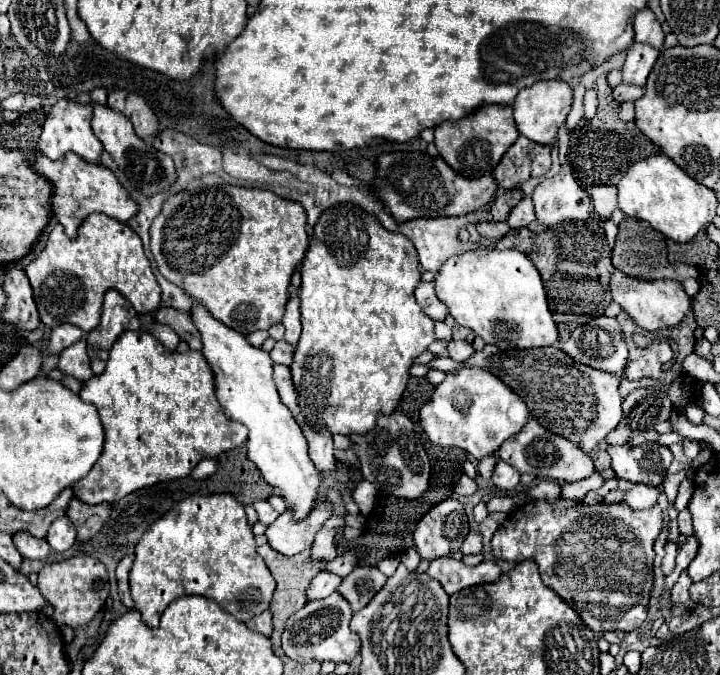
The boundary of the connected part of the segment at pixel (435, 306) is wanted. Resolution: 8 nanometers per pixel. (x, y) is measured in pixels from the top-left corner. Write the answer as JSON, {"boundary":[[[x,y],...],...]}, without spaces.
{"boundary":[[[421,282],[415,290],[415,298],[423,312],[433,320],[445,320],[445,316],[449,314],[447,306],[435,294],[435,282]]]}

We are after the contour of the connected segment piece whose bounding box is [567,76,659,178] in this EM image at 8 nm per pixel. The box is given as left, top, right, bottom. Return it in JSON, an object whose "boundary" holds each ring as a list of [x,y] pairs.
{"boundary":[[[605,76],[597,80],[597,94],[599,94],[599,108],[591,120],[577,124],[573,138],[569,142],[567,158],[573,172],[583,172],[583,174],[603,172],[603,174],[619,174],[619,178],[623,178],[623,174],[633,162],[639,162],[643,158],[649,158],[651,154],[657,154],[659,148],[653,142],[649,142],[649,138],[645,138],[641,132],[637,132],[637,126],[633,122],[621,122],[617,118],[619,104],[613,100],[611,88],[607,86]]]}

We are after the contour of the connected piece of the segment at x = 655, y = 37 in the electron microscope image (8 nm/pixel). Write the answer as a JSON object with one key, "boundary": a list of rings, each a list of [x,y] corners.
{"boundary":[[[649,8],[641,10],[641,14],[637,14],[633,26],[635,26],[635,42],[649,44],[657,50],[663,48],[663,38],[665,38],[663,28],[661,28],[661,24],[657,22],[655,14]]]}

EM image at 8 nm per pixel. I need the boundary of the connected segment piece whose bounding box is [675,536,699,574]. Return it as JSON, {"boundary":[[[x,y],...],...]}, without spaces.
{"boundary":[[[689,536],[689,538],[685,540],[685,544],[679,548],[679,554],[677,554],[677,568],[675,568],[677,574],[689,566],[689,562],[695,558],[697,550],[699,550],[697,538],[695,538],[695,536]]]}

